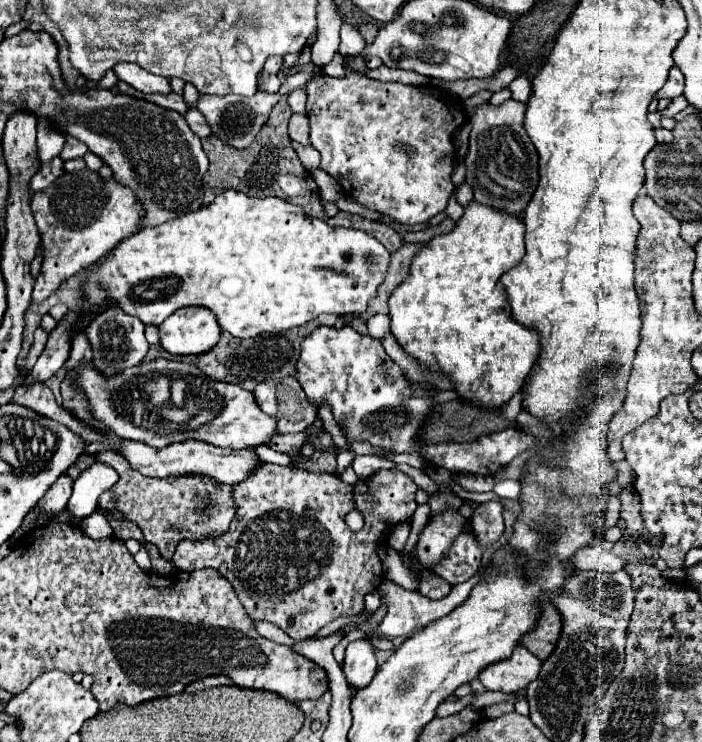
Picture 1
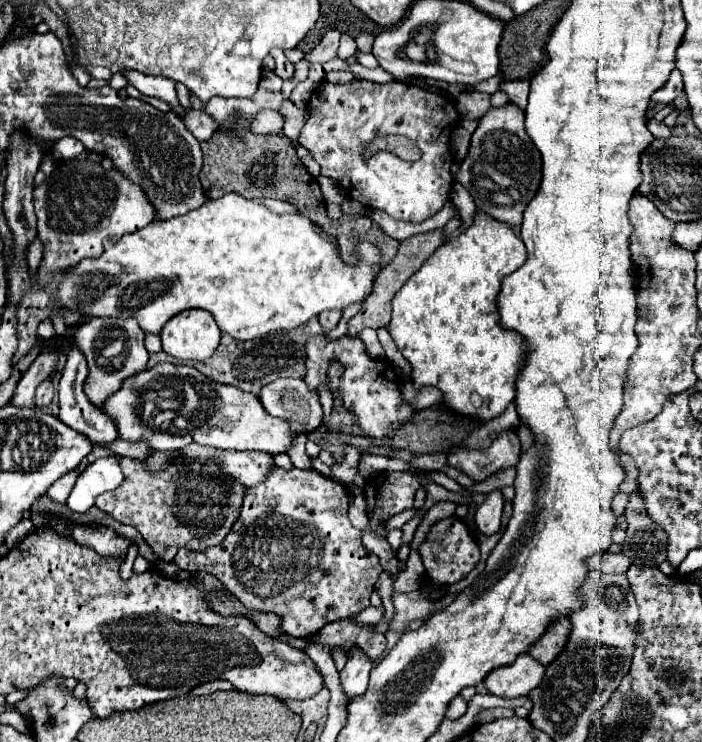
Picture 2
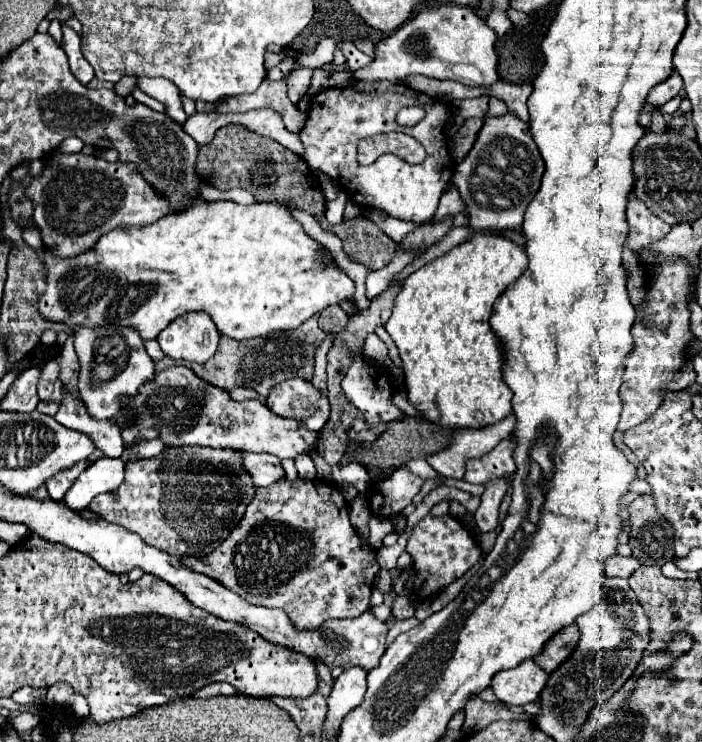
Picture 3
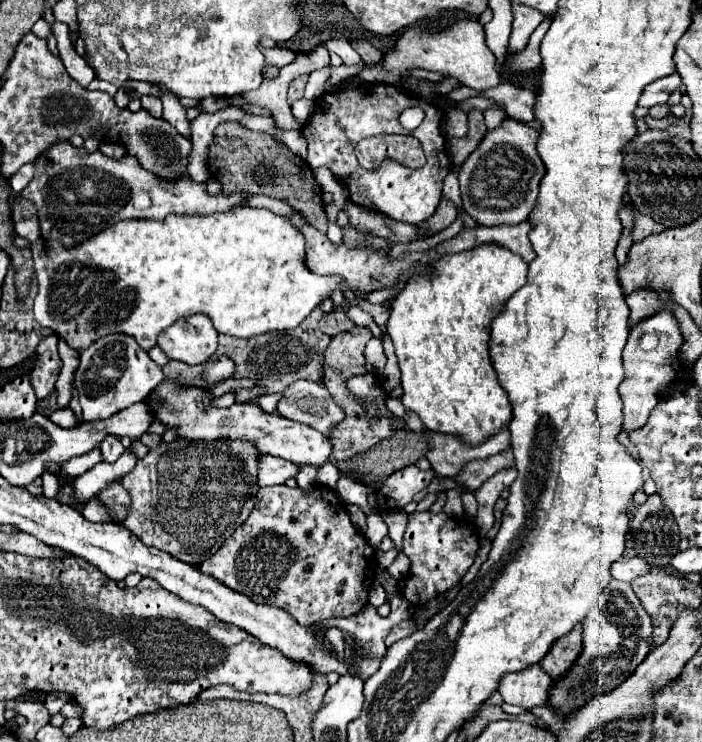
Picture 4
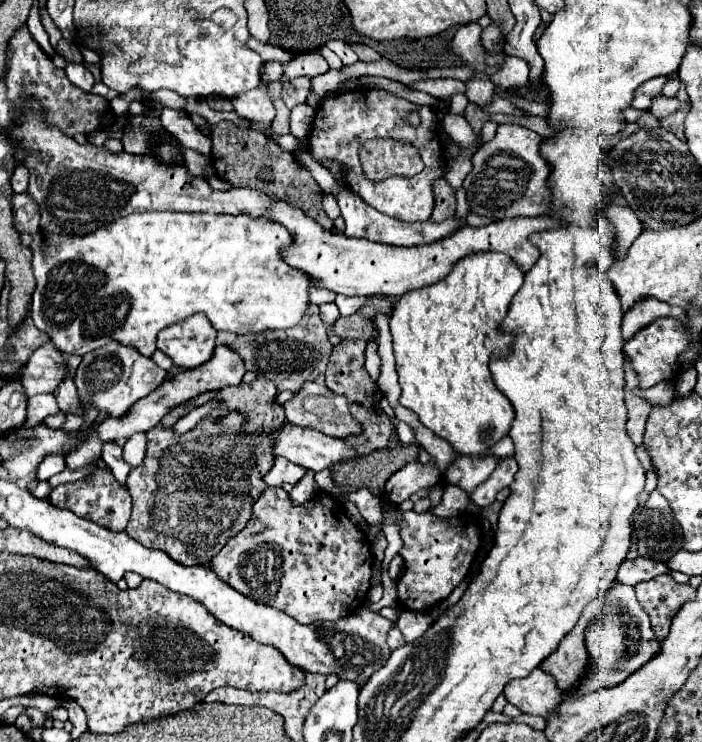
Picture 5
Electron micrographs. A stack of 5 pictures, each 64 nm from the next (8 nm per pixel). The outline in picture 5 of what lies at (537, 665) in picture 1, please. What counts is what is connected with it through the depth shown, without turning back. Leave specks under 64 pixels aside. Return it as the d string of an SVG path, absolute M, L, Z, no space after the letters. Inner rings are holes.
M534 668L526 678L516 678L504 688L506 700L520 708L524 714L548 718L558 712L558 704L562 704L562 694L556 686L556 680Z

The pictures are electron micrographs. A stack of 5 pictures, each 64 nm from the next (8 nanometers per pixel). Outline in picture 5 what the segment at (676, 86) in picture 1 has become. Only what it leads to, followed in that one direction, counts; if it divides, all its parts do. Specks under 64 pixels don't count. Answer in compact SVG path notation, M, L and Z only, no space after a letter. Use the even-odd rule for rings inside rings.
M652 78L644 84L640 84L640 88L636 88L636 96L632 98L632 108L638 108L638 110L648 110L650 104L652 104L652 98L656 94L660 94L662 86L668 82L668 78Z

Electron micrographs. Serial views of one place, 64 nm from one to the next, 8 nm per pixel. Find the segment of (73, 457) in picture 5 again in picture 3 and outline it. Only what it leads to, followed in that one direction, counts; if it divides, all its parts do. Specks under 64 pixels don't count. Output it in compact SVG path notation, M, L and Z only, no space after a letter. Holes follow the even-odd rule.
M86 458L86 460L76 462L72 468L66 468L66 470L62 470L62 472L50 476L50 478L46 480L46 488L49 494L52 495L52 498L62 498L63 500L66 492L70 490L70 486L74 484L74 480L78 478L78 474L84 472L84 468L88 468L88 466L90 466L90 460Z

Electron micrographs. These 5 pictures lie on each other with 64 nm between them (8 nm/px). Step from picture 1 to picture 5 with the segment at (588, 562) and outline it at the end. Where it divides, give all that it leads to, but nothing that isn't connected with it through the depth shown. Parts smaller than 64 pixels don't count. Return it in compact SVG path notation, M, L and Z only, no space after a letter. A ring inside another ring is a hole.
M638 556L634 560L624 560L620 570L618 570L618 576L616 580L620 584L628 584L628 586L636 586L638 582L646 582L646 580L652 580L660 574L668 572L668 566L666 564L660 564L652 558L644 558L644 556Z

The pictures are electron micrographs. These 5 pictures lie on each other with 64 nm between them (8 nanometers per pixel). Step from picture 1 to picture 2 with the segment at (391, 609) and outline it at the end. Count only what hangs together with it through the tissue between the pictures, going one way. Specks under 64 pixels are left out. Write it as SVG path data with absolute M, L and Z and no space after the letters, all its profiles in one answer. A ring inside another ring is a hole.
M408 592L408 594L394 594L392 602L396 608L396 616L390 622L390 630L404 632L404 626L414 620L428 620L438 610L446 608L450 602L456 600L456 594L448 594L444 600L432 602L420 592Z

